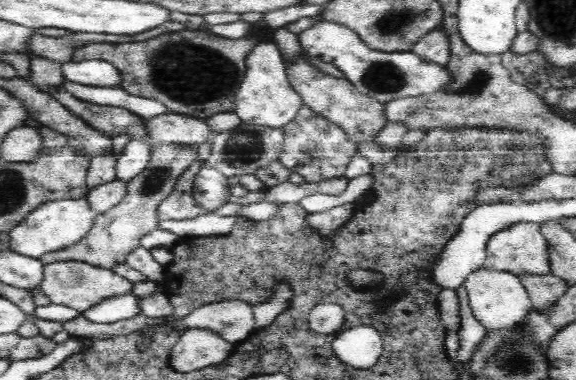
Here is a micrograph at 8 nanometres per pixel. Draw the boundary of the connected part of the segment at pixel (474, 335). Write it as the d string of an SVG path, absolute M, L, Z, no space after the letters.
M465 284L458 285L456 292L461 300L461 316L463 316L463 329L461 329L461 349L455 353L459 356L459 360L464 363L470 357L470 349L482 338L482 335L487 331L483 325L471 311L469 305L469 292L467 292Z

